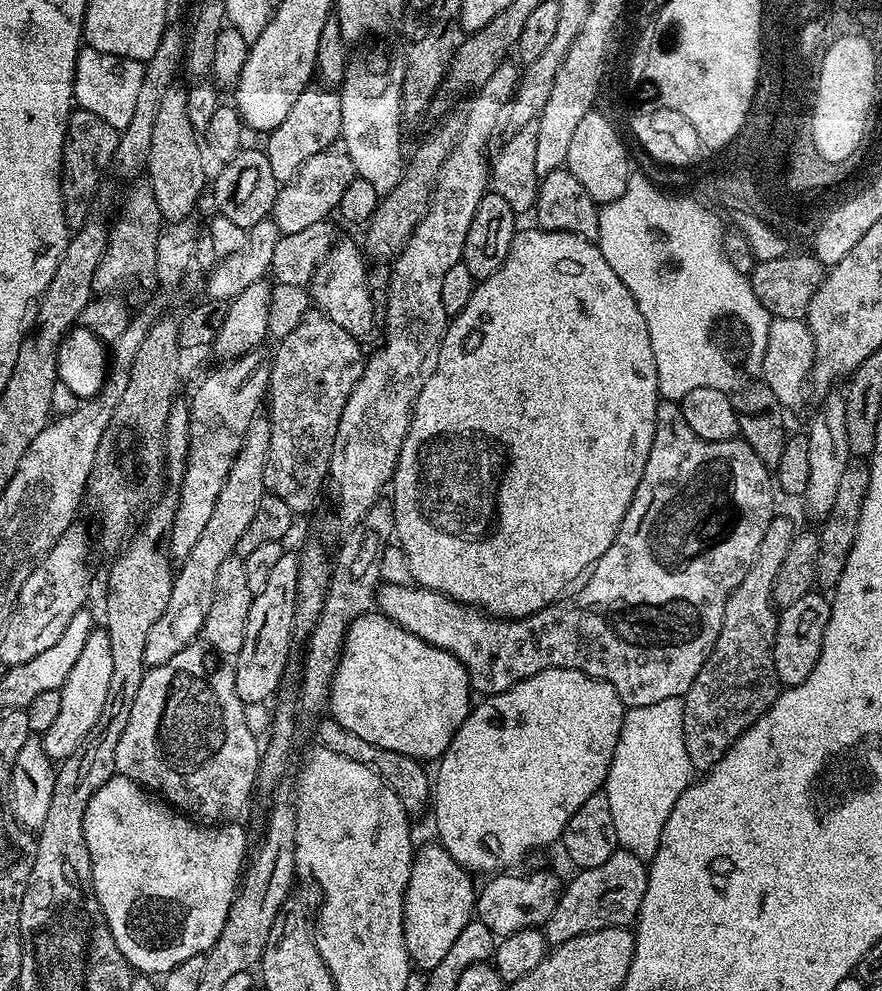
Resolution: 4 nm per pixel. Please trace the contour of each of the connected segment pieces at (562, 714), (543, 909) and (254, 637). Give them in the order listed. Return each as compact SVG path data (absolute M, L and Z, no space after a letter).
M551 668L545 672L534 674L522 682L518 682L510 690L500 692L496 696L484 696L481 704L469 711L468 717L460 721L458 730L450 742L450 746L439 757L434 772L434 804L436 800L436 828L440 831L439 843L459 862L469 870L477 870L484 864L483 856L496 852L499 848L540 848L543 844L552 844L561 839L566 822L590 798L590 794L601 791L608 778L610 762L614 758L614 750L618 746L618 738L622 730L626 705L620 701L614 686L605 680L595 680L585 672L573 668Z
M528 872L525 876L496 876L479 889L474 909L475 919L489 928L493 936L503 938L523 928L547 924L560 901L562 880L552 872Z
M286 554L278 558L273 566L266 586L252 597L250 614L246 618L246 642L242 642L240 655L235 657L236 697L241 704L265 703L275 697L281 687L284 667L288 664L288 651L294 647L292 623L294 622L294 602L298 586L298 559Z

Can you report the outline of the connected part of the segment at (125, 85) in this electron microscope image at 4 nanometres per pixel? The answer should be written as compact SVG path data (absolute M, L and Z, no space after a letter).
M84 46L76 56L72 94L79 107L90 110L90 114L98 114L98 118L122 130L130 126L130 117L134 115L134 105L138 102L138 90L142 86L143 77L144 64L141 61Z

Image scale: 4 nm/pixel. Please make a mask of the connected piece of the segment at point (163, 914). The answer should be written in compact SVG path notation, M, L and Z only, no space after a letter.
M112 774L112 777L101 788L99 785L93 791L90 802L86 806L84 837L86 838L88 853L92 859L92 895L100 903L100 913L108 924L108 929L118 946L118 950L137 973L163 974L170 971L174 966L178 966L178 962L186 962L186 958L207 953L212 943L218 938L218 934L228 917L232 900L236 897L238 885L242 880L242 873L246 868L246 856L244 860L244 854L248 850L248 836L244 833L243 826L236 824L240 822L220 822L215 826L209 826L207 823L197 822L195 819L181 814L177 809L161 802L159 799L156 799L156 801L151 800L151 798L156 799L130 778Z

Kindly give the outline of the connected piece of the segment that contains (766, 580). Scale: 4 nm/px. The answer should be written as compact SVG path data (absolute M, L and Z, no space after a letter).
M762 552L754 554L750 570L746 570L742 582L738 582L730 594L718 638L690 690L682 697L686 754L696 770L713 768L728 753L732 743L772 707L782 691L772 653L777 613L770 603L779 561L773 558L766 566L764 559Z

